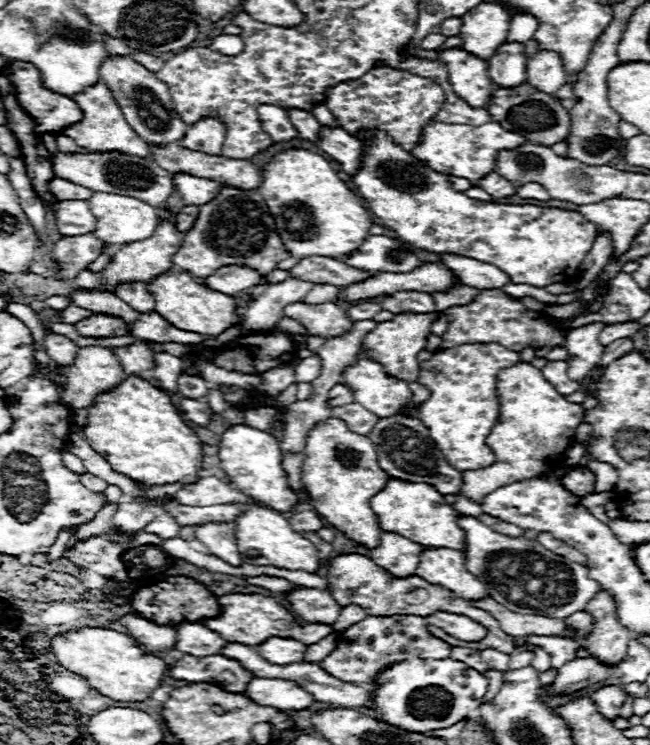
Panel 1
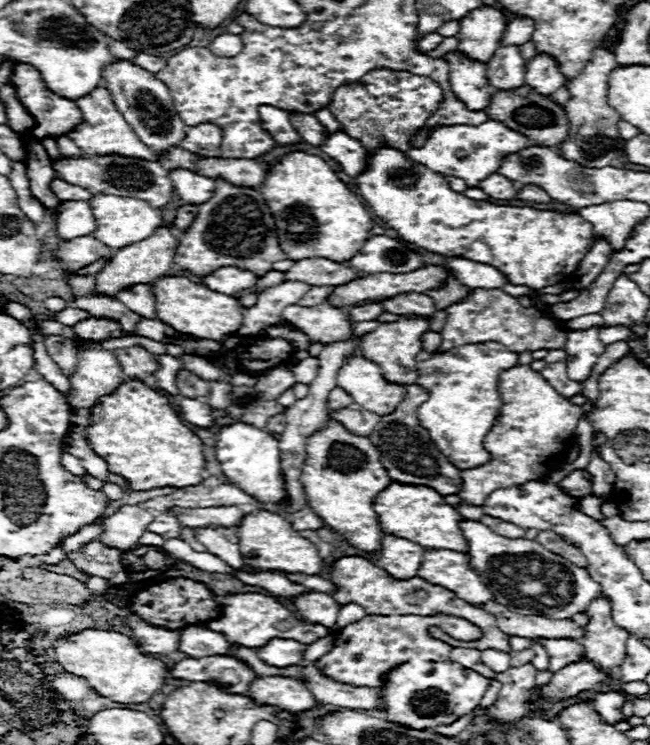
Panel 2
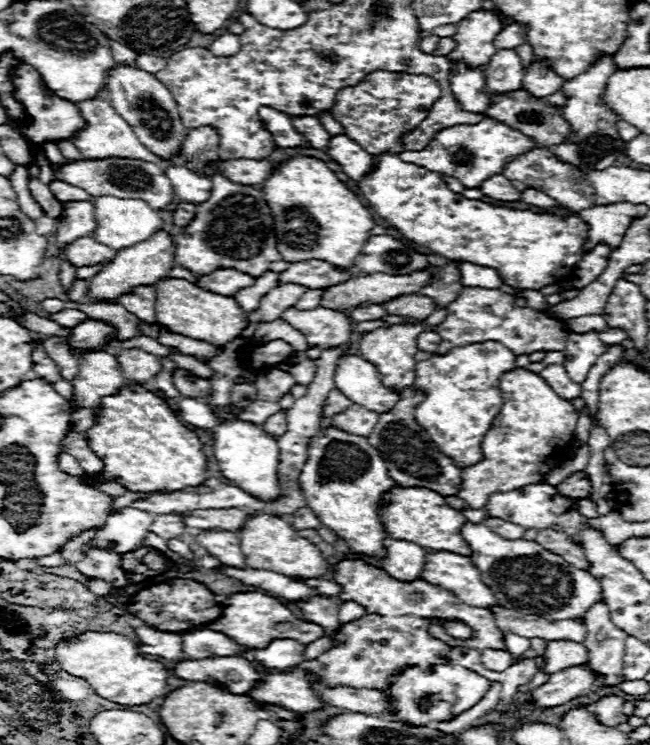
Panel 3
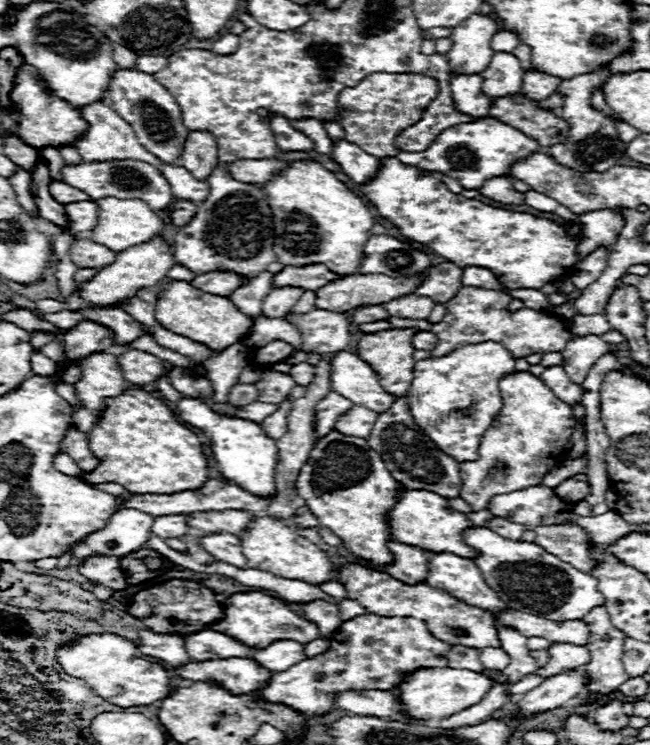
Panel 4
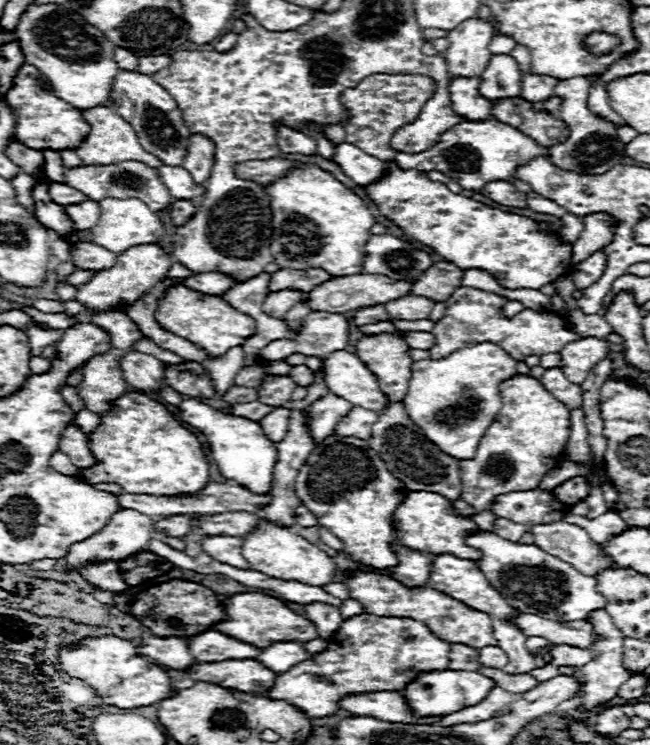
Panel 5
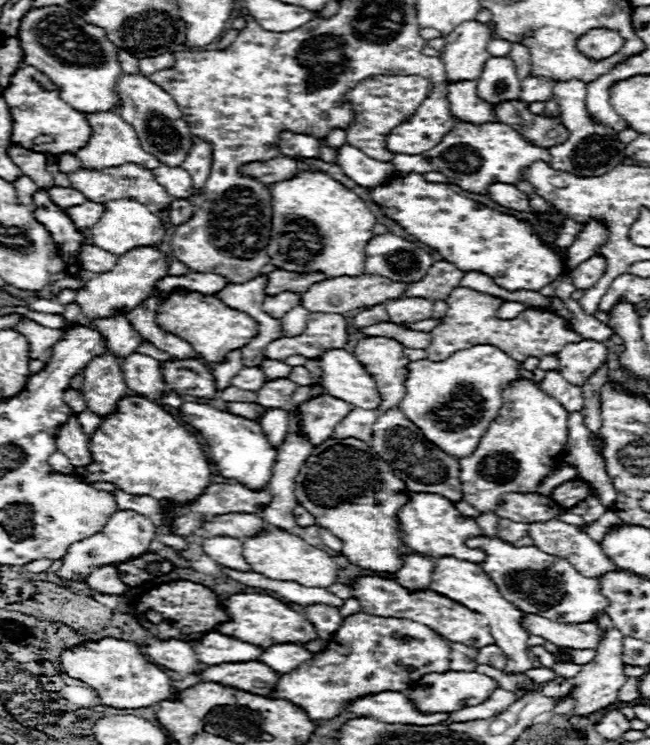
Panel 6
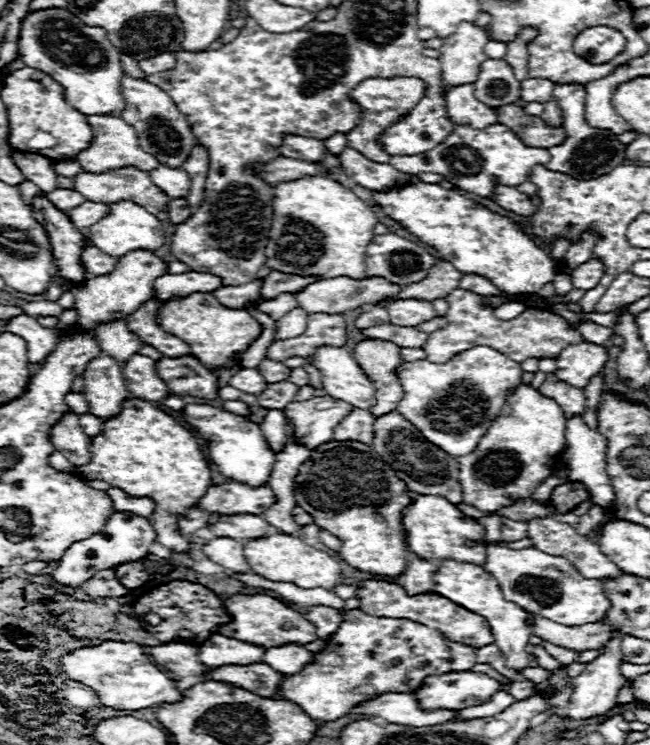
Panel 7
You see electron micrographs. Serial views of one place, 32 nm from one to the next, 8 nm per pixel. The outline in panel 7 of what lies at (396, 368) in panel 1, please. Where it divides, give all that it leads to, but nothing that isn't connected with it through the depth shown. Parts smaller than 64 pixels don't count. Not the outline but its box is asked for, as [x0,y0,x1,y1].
[354,340,406,416]

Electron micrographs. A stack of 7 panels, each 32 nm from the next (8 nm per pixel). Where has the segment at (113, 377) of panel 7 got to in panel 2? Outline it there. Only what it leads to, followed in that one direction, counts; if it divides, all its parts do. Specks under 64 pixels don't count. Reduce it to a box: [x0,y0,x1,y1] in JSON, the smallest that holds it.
[66,348,126,408]

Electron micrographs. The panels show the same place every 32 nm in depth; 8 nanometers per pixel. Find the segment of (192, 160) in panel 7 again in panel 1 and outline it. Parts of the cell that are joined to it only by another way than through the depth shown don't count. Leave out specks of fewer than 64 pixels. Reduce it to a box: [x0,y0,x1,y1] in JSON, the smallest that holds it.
[180,116,226,156]

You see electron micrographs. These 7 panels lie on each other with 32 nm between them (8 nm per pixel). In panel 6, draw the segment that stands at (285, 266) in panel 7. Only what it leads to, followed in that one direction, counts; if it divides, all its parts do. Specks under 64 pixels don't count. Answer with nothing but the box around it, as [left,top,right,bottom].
[268,170,376,276]

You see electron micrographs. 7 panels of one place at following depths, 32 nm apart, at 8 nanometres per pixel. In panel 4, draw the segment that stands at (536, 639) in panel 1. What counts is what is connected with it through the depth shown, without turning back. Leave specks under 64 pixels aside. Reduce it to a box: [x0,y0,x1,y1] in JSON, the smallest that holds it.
[536,642,590,678]

